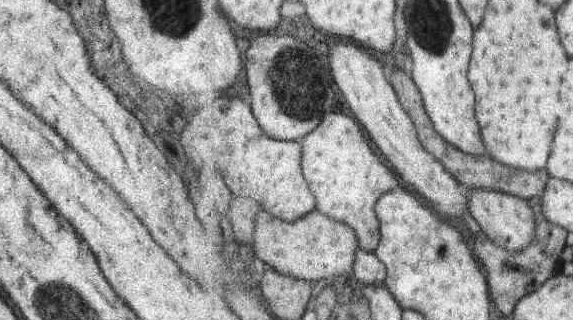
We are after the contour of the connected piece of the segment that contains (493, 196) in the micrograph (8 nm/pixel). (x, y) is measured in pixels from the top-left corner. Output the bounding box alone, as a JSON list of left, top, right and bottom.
[469,188,537,251]

